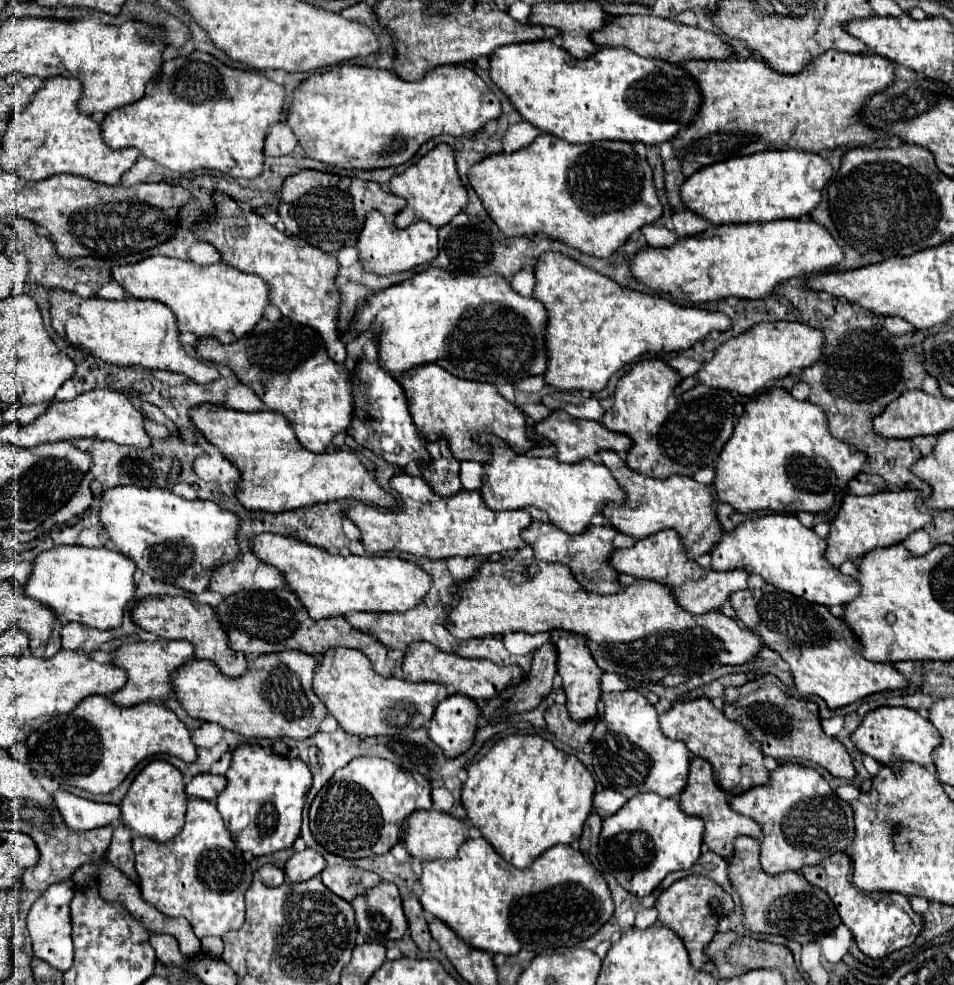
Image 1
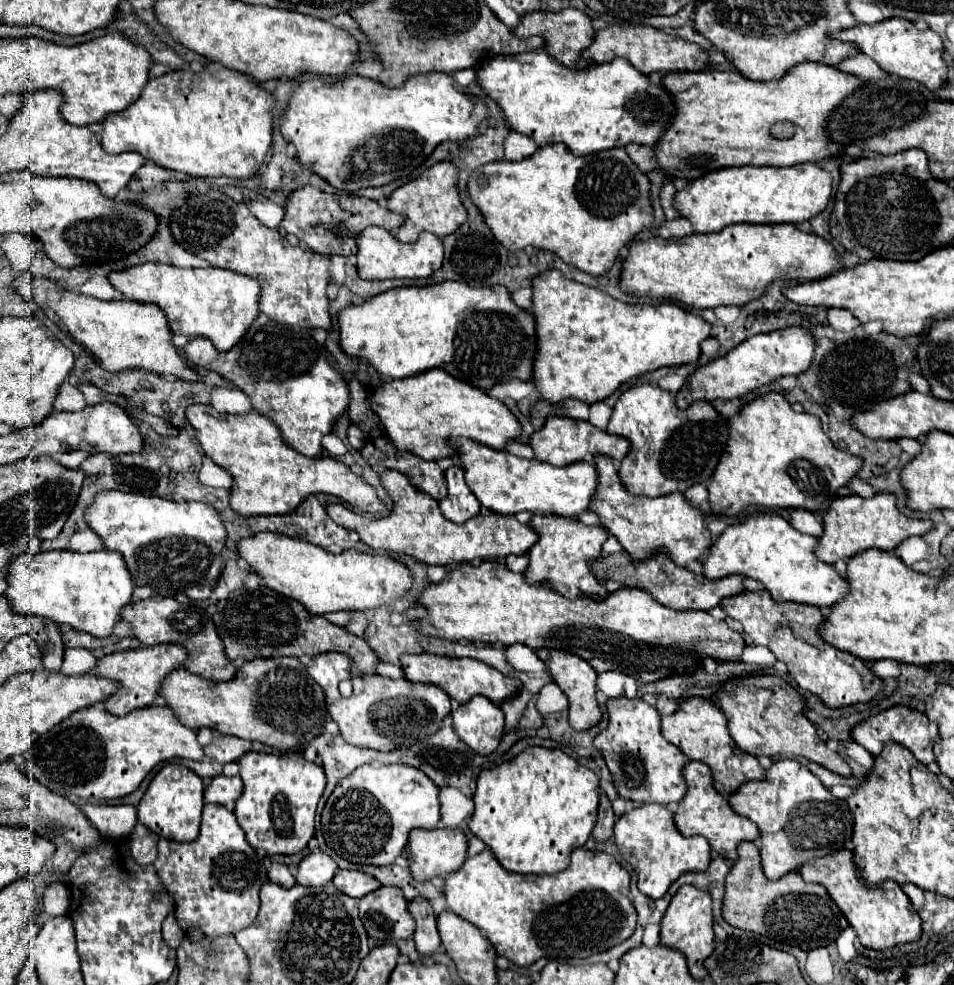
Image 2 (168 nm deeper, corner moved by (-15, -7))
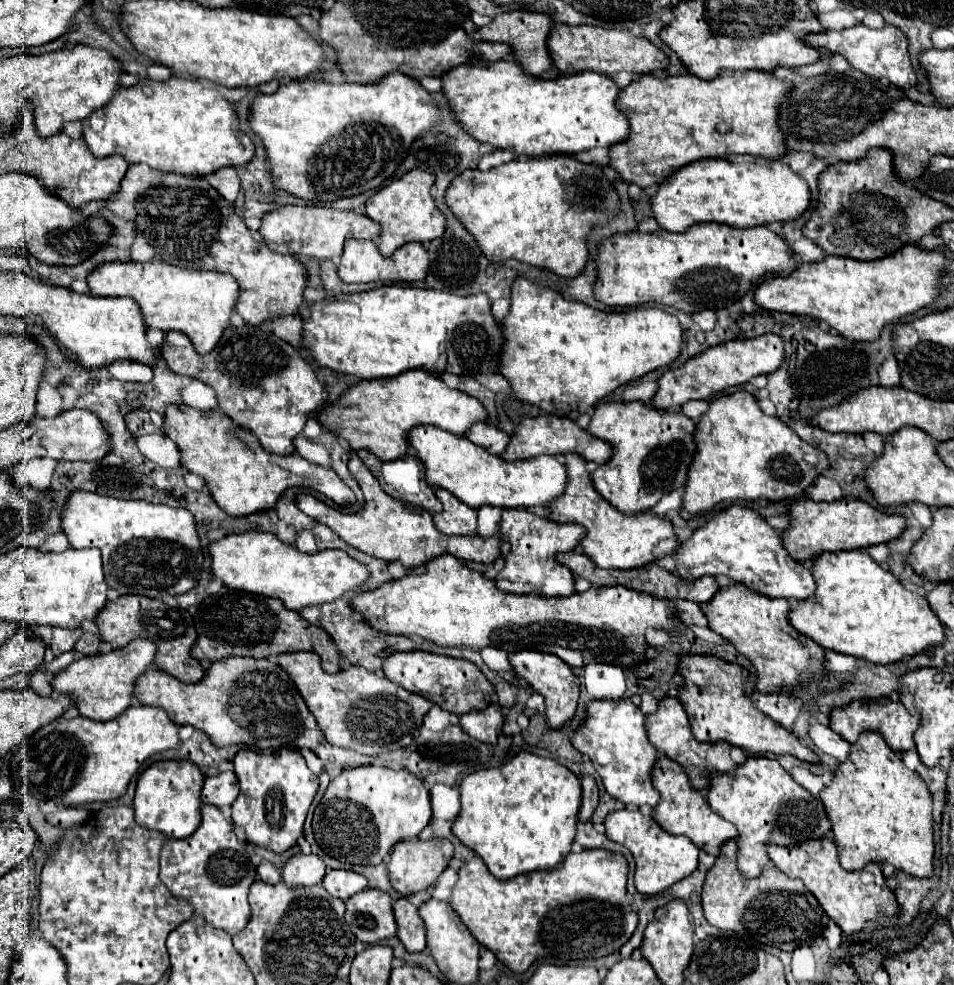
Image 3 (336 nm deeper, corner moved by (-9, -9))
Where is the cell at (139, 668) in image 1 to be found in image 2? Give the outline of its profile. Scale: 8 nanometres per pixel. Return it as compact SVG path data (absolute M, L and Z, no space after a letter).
M156 644L156 646L148 646L148 648L138 648L138 650L124 650L124 652L114 652L114 654L108 654L104 656L98 666L94 668L94 674L102 676L102 678L112 678L112 680L118 680L124 688L118 690L116 694L112 694L104 704L106 708L116 714L116 716L126 716L128 712L132 710L138 710L138 708L146 708L154 702L154 698L158 696L160 692L160 684L164 682L164 678L184 666L188 658L188 650L180 644Z

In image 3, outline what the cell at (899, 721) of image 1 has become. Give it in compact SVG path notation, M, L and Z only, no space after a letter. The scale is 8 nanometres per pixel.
M890 698L882 700L854 700L842 708L834 708L830 712L830 728L840 734L844 740L850 744L864 732L864 730L874 730L880 732L886 740L886 744L892 750L912 750L914 748L914 732L918 728L918 716L910 714L900 702L894 702Z

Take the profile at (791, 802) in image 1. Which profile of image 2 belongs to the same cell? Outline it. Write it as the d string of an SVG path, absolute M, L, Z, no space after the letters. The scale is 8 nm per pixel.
M776 760L764 782L748 782L730 796L736 814L750 818L760 830L760 856L764 874L778 880L814 858L824 858L836 850L852 850L854 816L844 800L838 800L804 764L796 760Z

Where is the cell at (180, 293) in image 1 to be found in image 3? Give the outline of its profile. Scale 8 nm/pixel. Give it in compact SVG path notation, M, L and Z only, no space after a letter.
M150 260L150 262L106 262L94 268L88 276L88 288L94 296L128 296L132 298L150 328L158 328L162 332L168 330L180 330L190 338L194 344L194 350L198 354L210 352L214 344L218 342L218 336L222 336L224 328L228 326L230 314L234 312L234 300L238 300L238 284L232 276L226 276L222 272L190 272L180 270L176 266L170 266L162 260Z

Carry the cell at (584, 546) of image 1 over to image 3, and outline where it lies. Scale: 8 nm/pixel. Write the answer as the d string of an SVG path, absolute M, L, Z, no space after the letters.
M522 508L502 510L500 534L508 538L510 550L504 556L504 568L496 576L496 586L512 594L540 594L540 596L566 596L574 592L572 572L554 560L558 552L570 552L584 536L584 528L576 524L556 524L546 518L534 516Z

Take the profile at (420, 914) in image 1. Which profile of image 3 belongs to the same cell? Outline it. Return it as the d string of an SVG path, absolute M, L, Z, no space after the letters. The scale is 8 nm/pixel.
M406 898L394 902L394 918L398 926L398 938L408 952L422 952L426 948L426 928L418 916L418 908L412 906Z

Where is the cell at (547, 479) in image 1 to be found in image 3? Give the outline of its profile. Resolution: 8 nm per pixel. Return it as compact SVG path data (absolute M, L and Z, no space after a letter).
M414 426L406 440L426 468L426 482L432 488L448 490L470 508L480 508L484 504L496 508L544 506L560 496L566 486L566 468L554 456L506 462L490 454L486 448L472 444L468 438L450 434L436 426Z

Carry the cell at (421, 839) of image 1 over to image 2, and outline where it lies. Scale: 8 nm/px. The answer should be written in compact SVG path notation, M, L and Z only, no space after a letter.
M416 828L416 830L412 830L412 834L408 838L406 850L408 850L410 872L412 872L414 880L424 882L424 880L430 880L434 876L444 878L444 876L460 870L460 866L466 860L468 840L460 828L436 828L436 830Z

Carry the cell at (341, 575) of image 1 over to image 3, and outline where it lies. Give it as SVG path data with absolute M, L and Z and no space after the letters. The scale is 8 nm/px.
M266 532L226 534L222 540L210 542L208 552L212 558L212 576L224 586L278 598L290 610L300 610L310 604L324 604L338 600L344 592L358 588L368 580L368 570L342 550L320 550L304 554L290 544L282 544L276 536Z

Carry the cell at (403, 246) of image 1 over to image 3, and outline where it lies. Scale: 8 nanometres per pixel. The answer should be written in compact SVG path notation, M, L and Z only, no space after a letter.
M346 240L342 262L338 266L338 276L342 282L414 282L424 280L428 272L428 252L422 244L410 242L398 248L390 258L378 252L378 246L370 240Z

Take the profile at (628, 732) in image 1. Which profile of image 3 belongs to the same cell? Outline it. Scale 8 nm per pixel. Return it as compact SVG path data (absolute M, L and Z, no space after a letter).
M630 700L588 702L584 724L576 728L572 746L592 760L612 798L630 806L654 806L658 802L658 794L650 780L650 768L654 766L654 760L658 760L658 750L646 738L644 714Z

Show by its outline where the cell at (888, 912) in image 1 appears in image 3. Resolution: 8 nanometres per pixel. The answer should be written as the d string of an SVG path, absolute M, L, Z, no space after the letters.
M828 838L804 840L794 846L768 844L768 856L778 870L790 878L800 878L804 886L816 896L824 912L842 928L844 934L854 934L864 928L866 922L876 922L878 916L896 916L898 906L892 890L886 886L886 878L878 864L866 864L858 872L848 872L838 864L834 842Z

